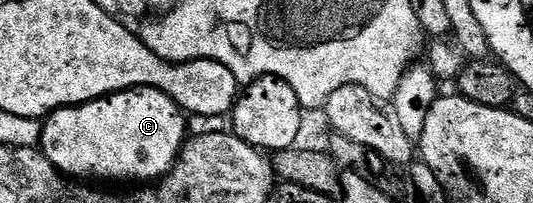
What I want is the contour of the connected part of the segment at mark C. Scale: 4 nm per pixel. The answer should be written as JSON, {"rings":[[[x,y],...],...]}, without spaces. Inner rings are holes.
{"rings":[[[139,88],[107,94],[83,106],[63,106],[45,119],[40,149],[57,170],[74,180],[139,178],[139,183],[161,180],[174,168],[188,138],[188,118],[173,100],[159,90]]]}

